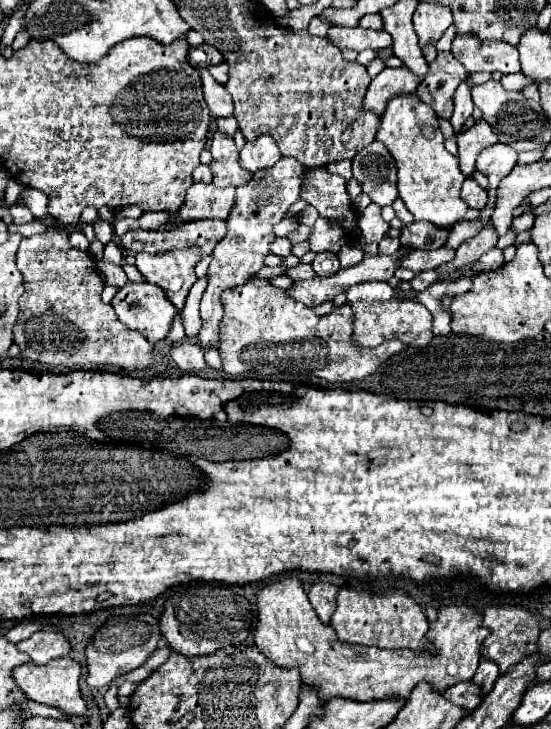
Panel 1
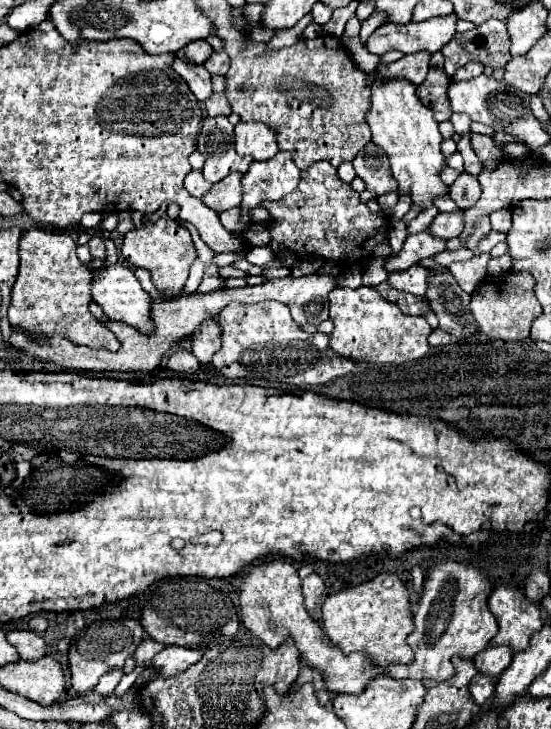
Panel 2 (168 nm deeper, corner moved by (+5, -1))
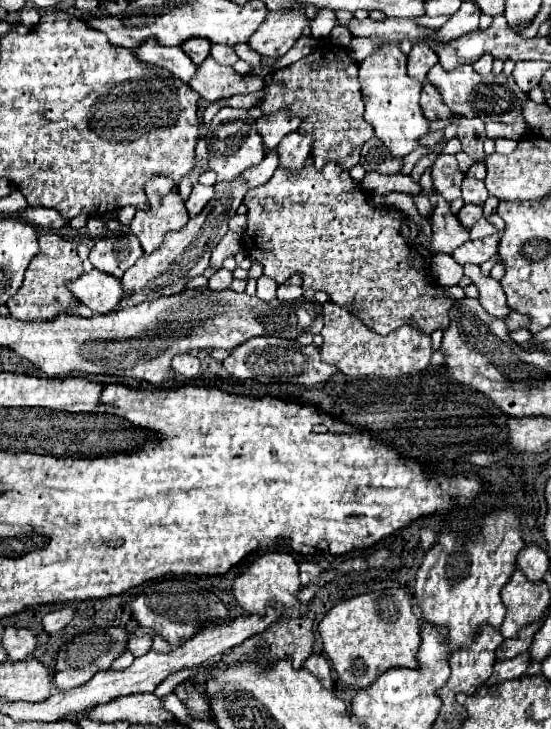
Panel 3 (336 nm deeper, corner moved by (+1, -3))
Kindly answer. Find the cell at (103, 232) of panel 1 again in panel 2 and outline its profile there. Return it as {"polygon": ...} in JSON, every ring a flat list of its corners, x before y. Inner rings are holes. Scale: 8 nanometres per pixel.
{"polygon":[[92,237,90,243,88,243,88,249,90,249,90,255,92,255,94,259,106,261,106,247,104,247,104,243,102,243,100,237]]}

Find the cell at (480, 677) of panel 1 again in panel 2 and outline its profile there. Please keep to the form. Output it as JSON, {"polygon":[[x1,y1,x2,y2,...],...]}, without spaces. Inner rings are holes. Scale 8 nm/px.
{"polygon":[[488,647,474,657,474,663,484,675,500,675,512,661,510,647]]}

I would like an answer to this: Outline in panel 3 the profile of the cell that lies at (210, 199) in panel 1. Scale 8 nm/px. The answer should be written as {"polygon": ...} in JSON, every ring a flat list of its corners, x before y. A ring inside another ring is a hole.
{"polygon":[[268,153,268,155,262,159,262,163,246,169,246,171,242,173,246,189,256,189,258,185,266,183,266,181,272,177,272,173,276,171,276,167,278,167,278,157,274,157,274,153]]}

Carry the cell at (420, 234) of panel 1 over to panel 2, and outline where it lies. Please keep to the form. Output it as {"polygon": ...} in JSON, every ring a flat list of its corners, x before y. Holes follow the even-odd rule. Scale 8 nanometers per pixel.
{"polygon":[[456,209,452,213,440,213,432,225,430,225,432,235,442,237,442,239,452,239,462,233,462,209]]}

